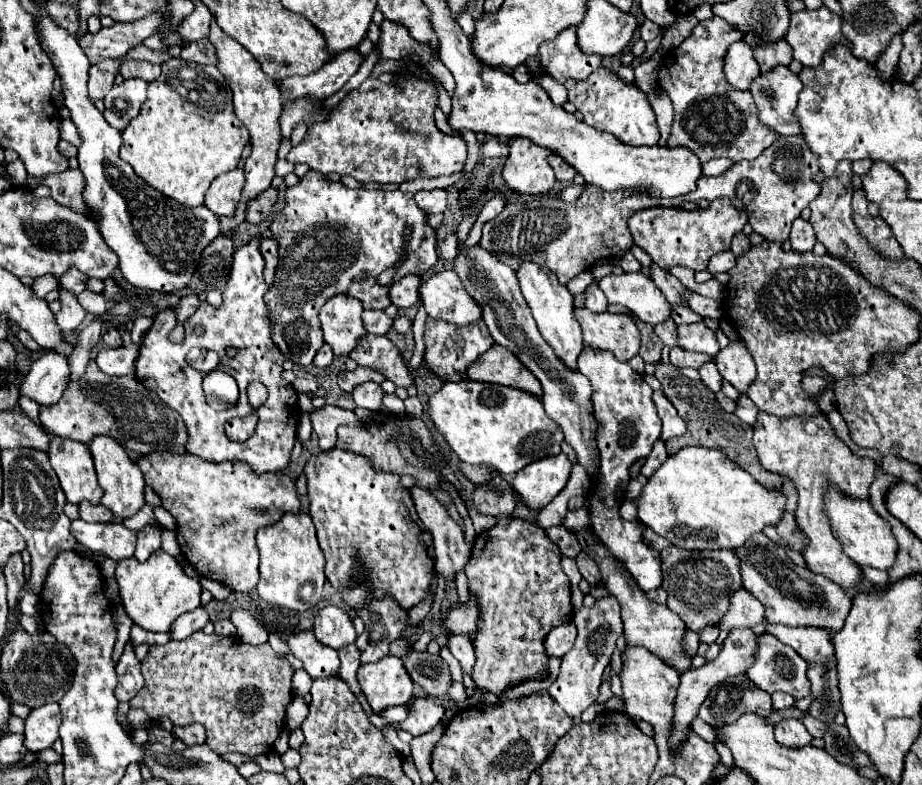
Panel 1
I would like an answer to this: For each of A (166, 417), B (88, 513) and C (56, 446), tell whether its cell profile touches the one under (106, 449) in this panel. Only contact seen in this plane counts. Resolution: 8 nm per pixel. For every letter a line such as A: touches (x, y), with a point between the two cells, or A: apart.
A: touches (111, 436)
B: touches (109, 508)
C: touches (95, 472)

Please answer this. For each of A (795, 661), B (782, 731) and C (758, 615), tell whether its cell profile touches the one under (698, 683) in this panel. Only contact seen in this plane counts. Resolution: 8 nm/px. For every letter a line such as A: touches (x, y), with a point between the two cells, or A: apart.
A: touches (755, 654)
B: apart
C: touches (741, 627)

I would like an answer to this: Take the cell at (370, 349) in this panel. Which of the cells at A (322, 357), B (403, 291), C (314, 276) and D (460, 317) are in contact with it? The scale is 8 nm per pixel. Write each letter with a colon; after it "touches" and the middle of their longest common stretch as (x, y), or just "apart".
A: apart
B: apart
C: apart
D: apart

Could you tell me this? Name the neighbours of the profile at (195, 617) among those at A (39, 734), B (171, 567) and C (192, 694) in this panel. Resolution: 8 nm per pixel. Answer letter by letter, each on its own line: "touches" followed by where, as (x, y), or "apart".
A: apart
B: touches (181, 615)
C: touches (187, 637)

